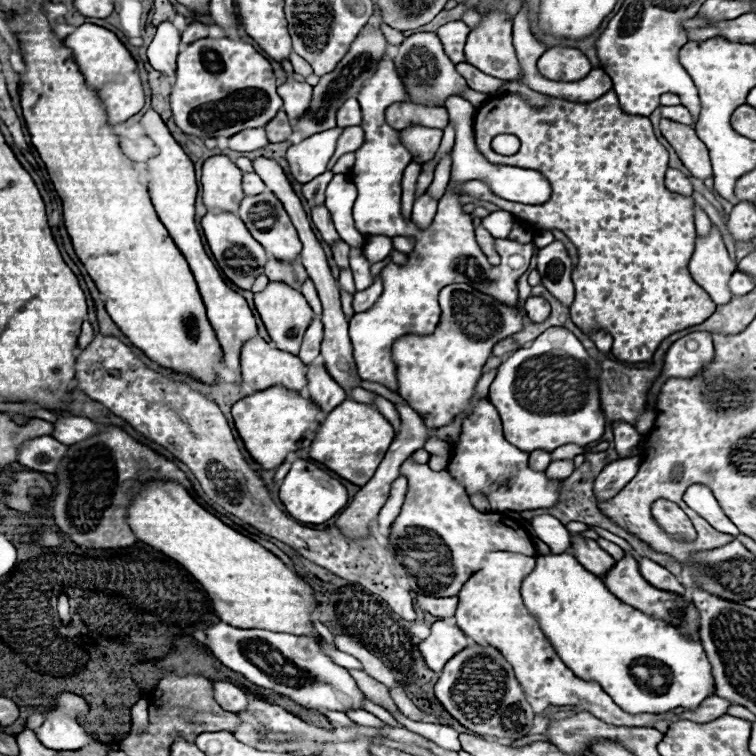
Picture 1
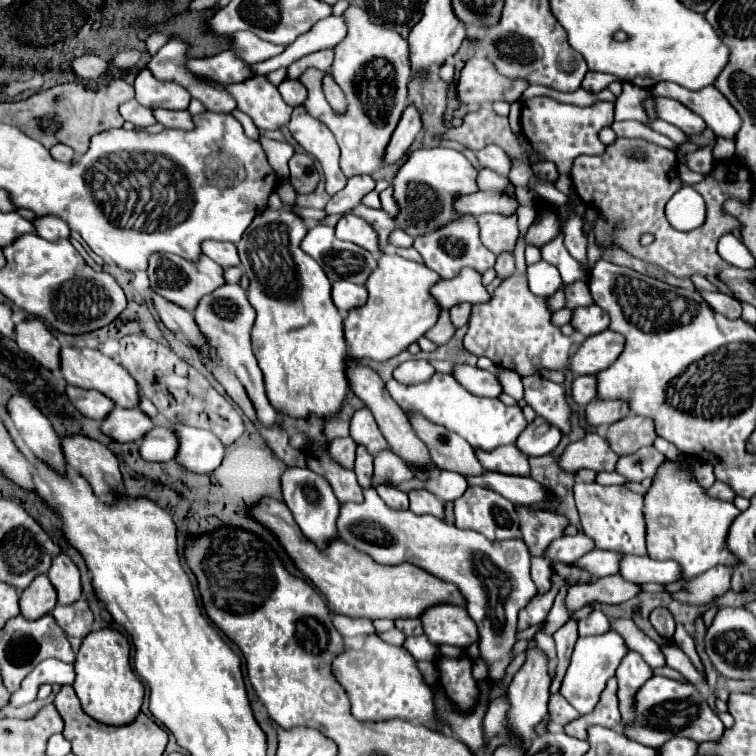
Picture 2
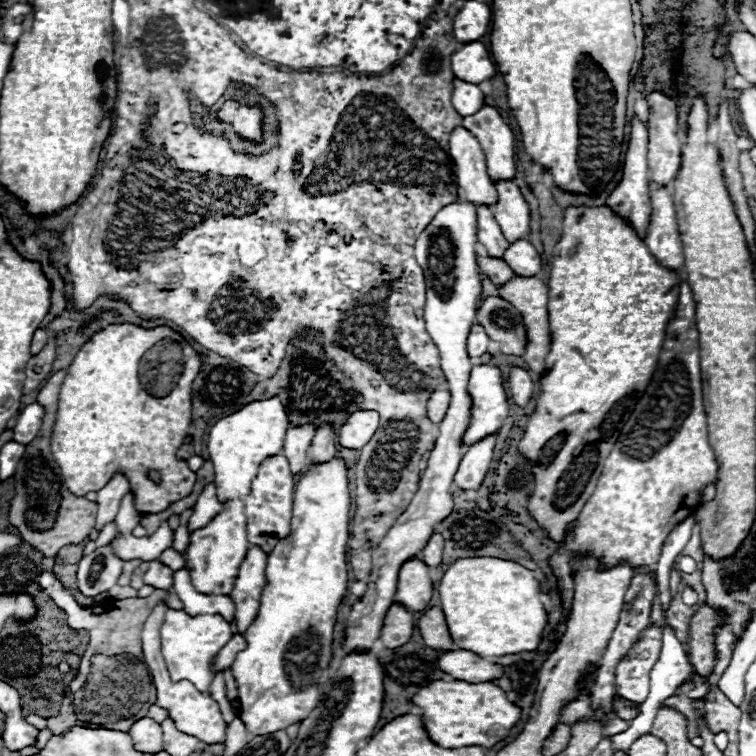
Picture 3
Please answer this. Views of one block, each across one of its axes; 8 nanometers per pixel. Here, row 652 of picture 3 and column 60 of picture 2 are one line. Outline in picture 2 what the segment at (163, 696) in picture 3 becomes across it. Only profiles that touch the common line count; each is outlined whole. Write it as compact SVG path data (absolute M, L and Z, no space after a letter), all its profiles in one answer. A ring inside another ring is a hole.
M56 144L54 148L50 148L50 154L52 154L52 158L56 158L60 162L70 162L74 158L74 150L64 144Z

